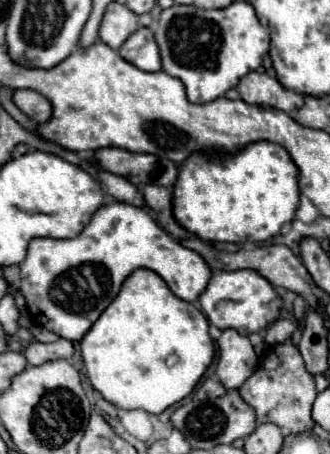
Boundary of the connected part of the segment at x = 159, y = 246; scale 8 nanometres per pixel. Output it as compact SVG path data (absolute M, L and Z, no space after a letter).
M115 201L103 205L91 223L73 239L33 239L21 263L19 291L27 301L35 325L67 341L81 341L117 297L125 277L141 267L161 275L169 289L189 303L199 299L211 279L211 267L205 259L177 243L143 207Z

